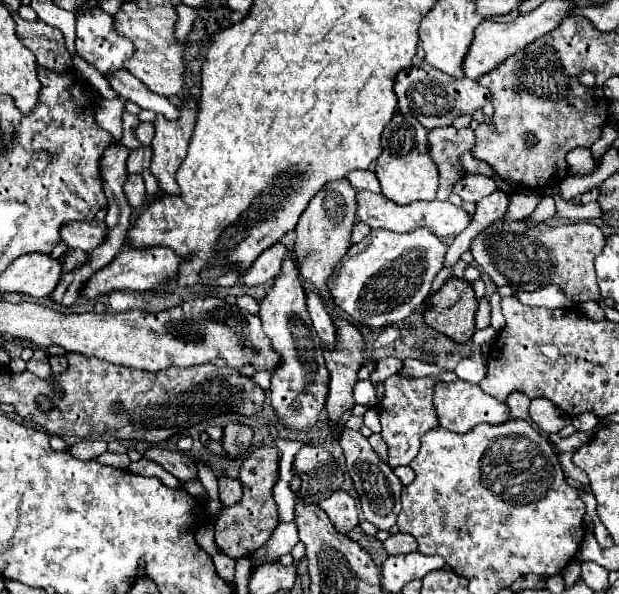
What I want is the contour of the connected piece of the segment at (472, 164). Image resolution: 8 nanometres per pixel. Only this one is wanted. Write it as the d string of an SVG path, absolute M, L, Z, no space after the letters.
M469 151L461 153L459 163L461 163L461 165L463 165L463 169L465 169L465 171L469 171L469 173L479 173L479 175L485 175L485 177L491 177L491 175L493 175L491 167L487 167L487 163L479 163L477 159L473 159Z

